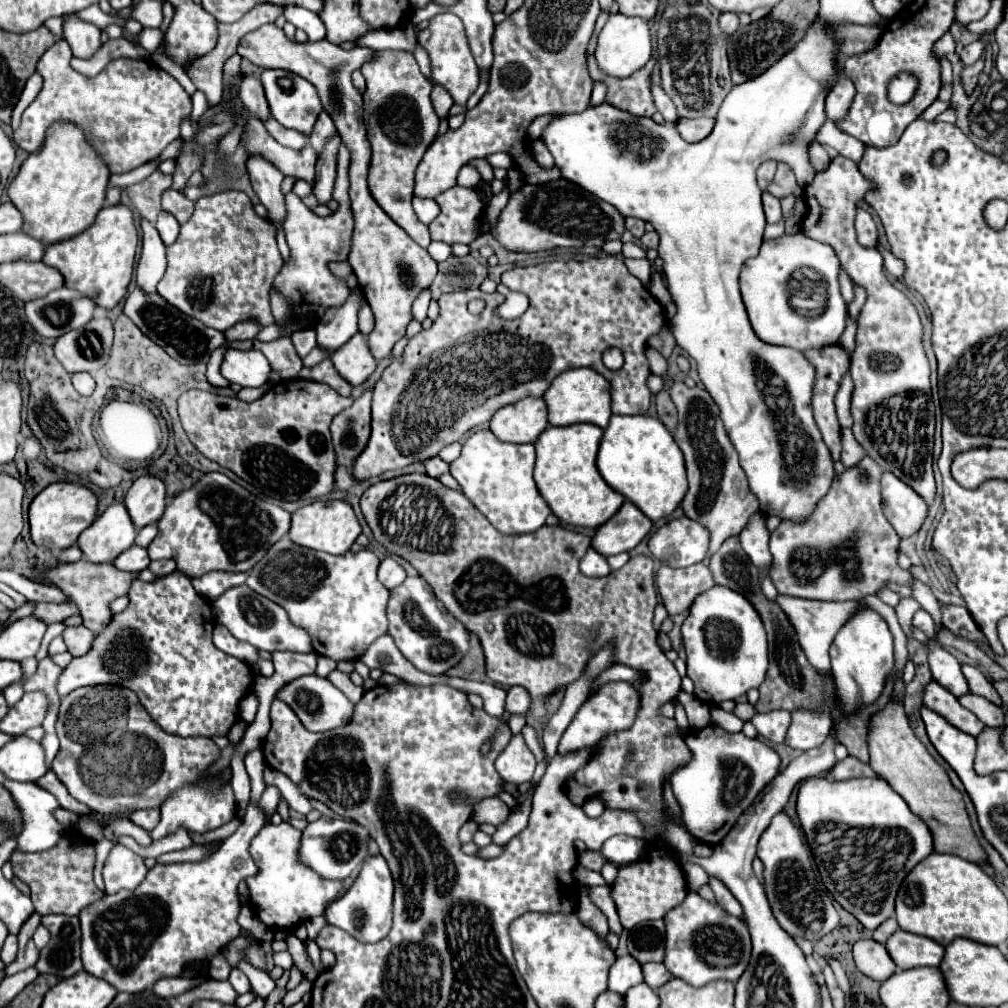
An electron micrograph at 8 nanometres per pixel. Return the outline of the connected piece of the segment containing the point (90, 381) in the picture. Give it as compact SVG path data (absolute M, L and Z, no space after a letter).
M86 372L72 374L72 384L74 384L76 392L82 394L82 396L90 396L94 392L94 378L90 374L86 374Z

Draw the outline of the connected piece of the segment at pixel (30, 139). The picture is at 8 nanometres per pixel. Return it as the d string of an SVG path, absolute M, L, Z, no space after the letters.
M60 40L52 48L48 48L42 54L42 58L38 60L36 72L42 76L44 84L42 84L42 90L38 92L36 100L24 110L20 130L14 132L14 142L20 148L24 148L28 152L38 150L46 140L46 130L54 122L64 120L64 122L76 124L88 136L88 142L96 148L100 160L106 164L106 168L112 174L120 174L120 172L128 172L128 170L134 170L138 166L146 164L148 160L162 154L162 150L170 142L180 138L180 124L184 118L188 120L192 116L192 102L190 102L188 92L180 84L176 84L176 78L172 78L166 70L158 68L150 60L118 58L118 60L112 60L98 76L86 78L70 68L70 58L72 58L72 54L70 54L68 42Z

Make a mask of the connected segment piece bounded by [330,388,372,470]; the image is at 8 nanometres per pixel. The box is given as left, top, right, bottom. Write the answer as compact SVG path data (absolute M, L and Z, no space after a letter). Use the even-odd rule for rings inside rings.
M372 388L364 390L360 398L346 410L342 410L332 420L332 442L338 456L338 466L352 468L354 460L366 448L366 440L370 438L370 398Z

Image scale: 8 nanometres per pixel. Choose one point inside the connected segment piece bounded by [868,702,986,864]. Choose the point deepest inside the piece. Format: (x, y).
(896, 754)

